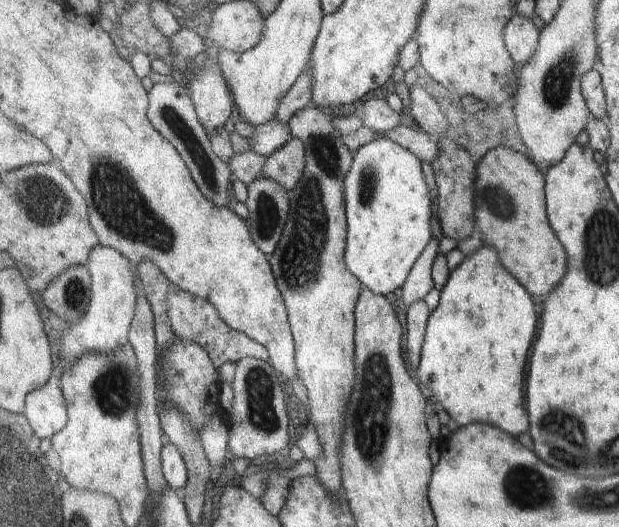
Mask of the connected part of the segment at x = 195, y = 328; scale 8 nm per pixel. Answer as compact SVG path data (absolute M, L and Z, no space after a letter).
M181 289L174 293L170 291L167 295L167 301L169 301L171 326L176 336L183 341L191 341L191 343L202 345L217 367L221 367L227 361L238 362L246 357L256 357L260 360L270 361L270 350L258 341L251 339L251 337L247 337L246 333L241 333L227 325L218 309L210 301L195 297L195 295Z

